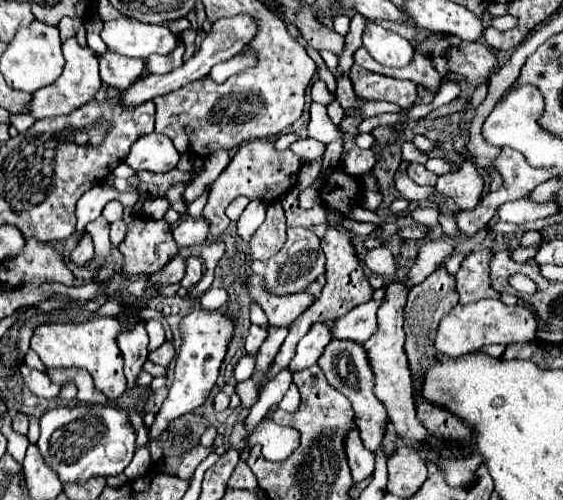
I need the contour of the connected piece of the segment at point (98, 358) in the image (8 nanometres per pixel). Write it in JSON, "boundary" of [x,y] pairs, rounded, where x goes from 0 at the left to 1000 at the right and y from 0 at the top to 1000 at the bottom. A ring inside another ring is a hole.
{"boundary":[[[178,634],[153,646],[92,646],[71,650],[60,662],[53,694],[67,706],[75,726],[92,734],[146,734],[167,754],[171,774],[192,794],[210,798],[224,782],[224,754],[218,742],[217,706],[206,686],[206,666],[213,662],[213,642],[206,634]]]}

